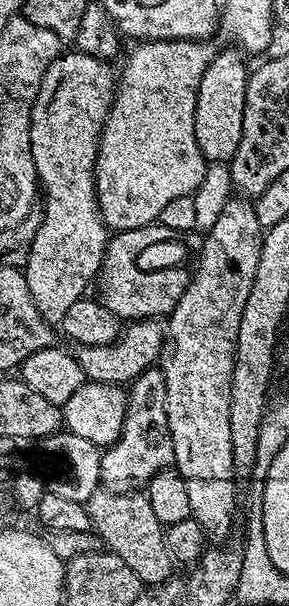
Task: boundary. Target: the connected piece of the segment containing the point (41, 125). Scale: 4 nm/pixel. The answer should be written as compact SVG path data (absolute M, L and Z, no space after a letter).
M75 50L65 51L53 62L50 70L46 70L46 78L42 80L42 86L38 90L38 98L34 102L34 110L30 118L30 148L32 157L34 158L34 166L36 167L36 178L39 187L42 189L42 226L38 226L38 234L34 234L34 246L30 246L30 258L24 265L22 271L26 278L26 286L30 286L30 294L34 298L34 306L38 306L38 314L42 314L42 318L47 324L59 326L62 318L66 318L70 306L74 306L74 302L78 302L85 295L84 292L88 288L88 283L95 281L100 274L100 267L104 261L104 251L110 239L110 229L105 224L104 219L100 216L100 203L96 201L96 155L98 154L98 146L100 145L100 135L104 129L104 123L108 117L108 112L112 108L112 99L116 96L118 87L118 76L114 71L113 65L107 60L99 60L90 54L82 54Z

